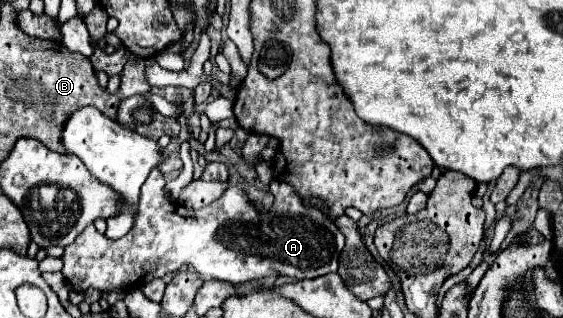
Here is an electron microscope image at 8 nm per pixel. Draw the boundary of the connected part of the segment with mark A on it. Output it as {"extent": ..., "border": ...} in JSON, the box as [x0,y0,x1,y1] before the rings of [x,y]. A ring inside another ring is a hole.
{"extent":[63,170,345,292],"border":[[[153,170],[149,174],[149,178],[145,180],[145,184],[141,186],[141,198],[139,198],[139,208],[137,208],[137,224],[131,228],[131,232],[127,232],[123,238],[119,240],[109,240],[105,238],[105,234],[97,232],[95,226],[87,226],[77,238],[73,244],[69,244],[65,248],[65,260],[63,260],[63,276],[69,280],[71,286],[79,286],[81,290],[87,290],[87,288],[95,288],[99,292],[105,292],[105,290],[113,290],[113,288],[129,288],[129,286],[141,286],[153,278],[163,278],[167,274],[173,274],[177,272],[183,264],[193,264],[193,268],[203,276],[203,280],[225,280],[225,282],[231,282],[231,284],[243,284],[243,282],[251,282],[251,280],[261,280],[265,276],[289,276],[289,278],[295,278],[295,280],[311,280],[311,278],[319,278],[319,276],[325,276],[329,272],[337,272],[337,260],[339,260],[339,254],[345,246],[345,236],[341,234],[341,230],[317,208],[311,208],[307,206],[299,194],[281,194],[281,196],[275,196],[275,202],[269,210],[265,212],[259,212],[245,196],[245,192],[239,188],[239,186],[229,186],[221,198],[217,198],[213,204],[201,208],[201,210],[187,210],[185,206],[181,206],[179,202],[171,202],[165,194],[163,194],[163,186],[165,186],[165,180],[163,180],[163,174],[159,170]]]}

